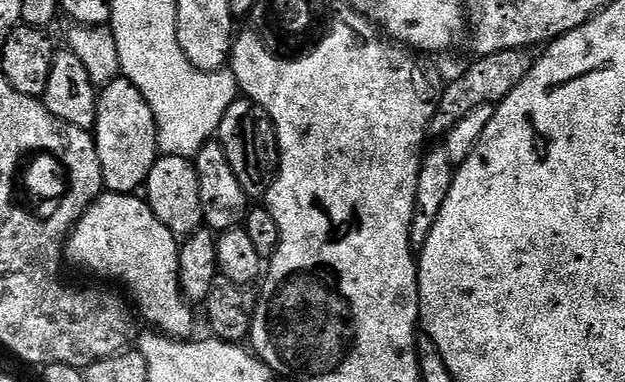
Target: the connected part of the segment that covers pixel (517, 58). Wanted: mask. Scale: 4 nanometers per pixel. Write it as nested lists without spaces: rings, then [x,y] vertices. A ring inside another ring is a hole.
[[[513,49],[512,51],[496,51],[496,55],[474,59],[474,62],[451,85],[449,82],[443,88],[436,115],[432,115],[429,136],[438,137],[438,139],[445,138],[446,132],[456,127],[456,123],[460,123],[460,119],[464,119],[468,111],[481,105],[497,106],[499,101],[503,101],[521,83],[524,75],[528,75],[528,71],[534,66],[535,58],[529,57],[530,55],[525,49]]]

